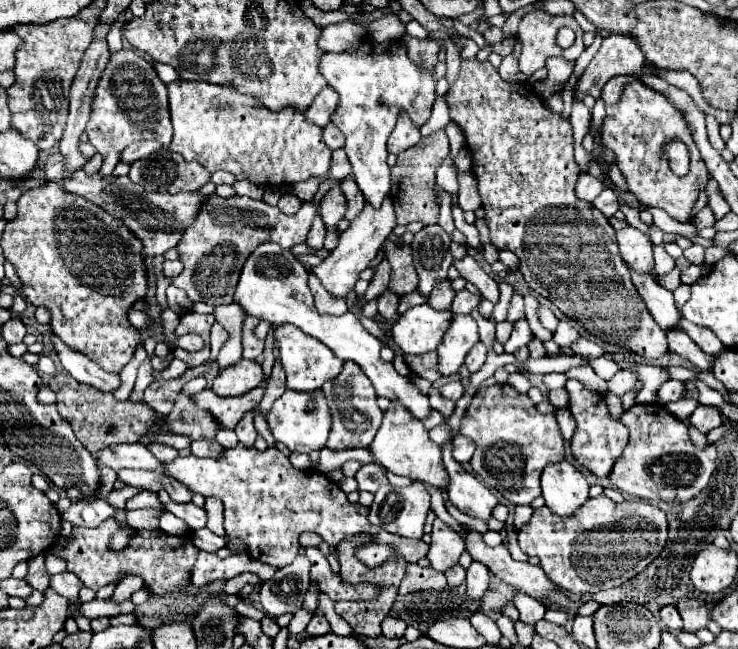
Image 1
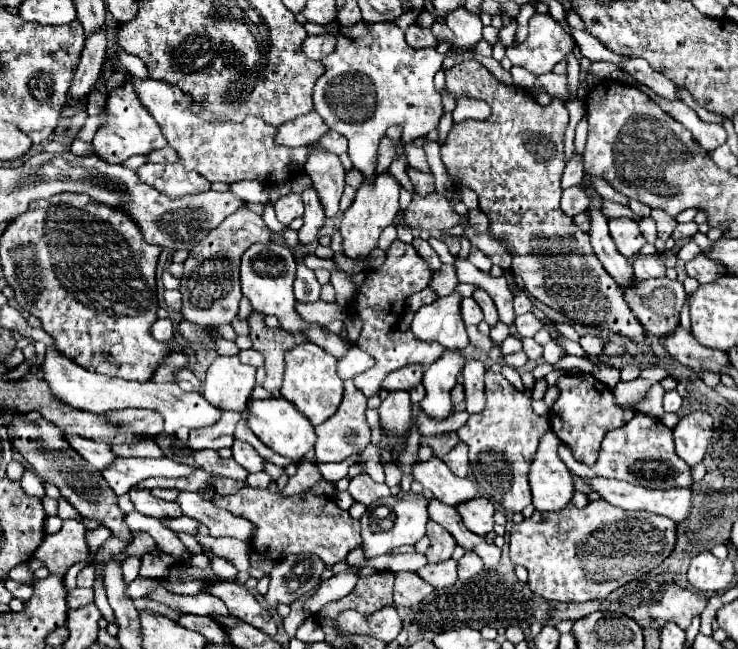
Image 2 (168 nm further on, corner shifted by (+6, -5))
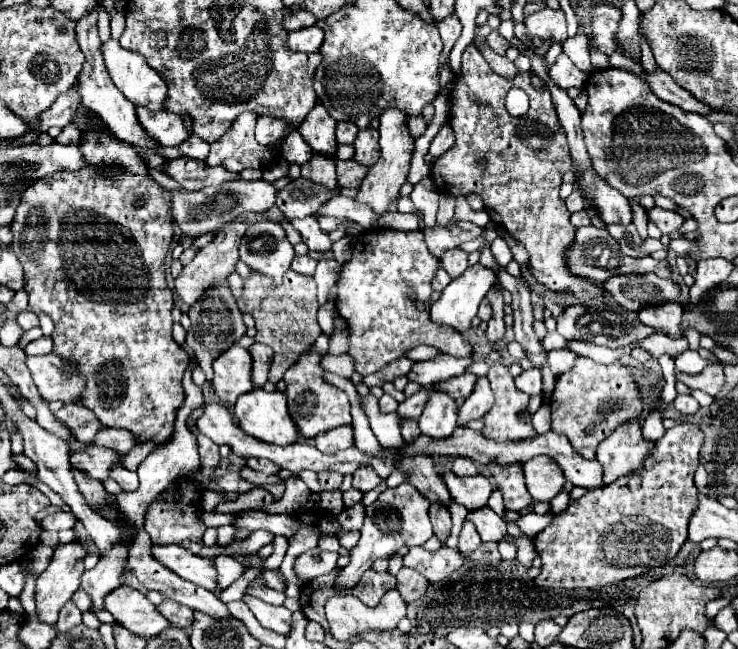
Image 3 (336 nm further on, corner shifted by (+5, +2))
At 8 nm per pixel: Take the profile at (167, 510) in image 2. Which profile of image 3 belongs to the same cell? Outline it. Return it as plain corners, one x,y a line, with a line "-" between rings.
116,463
116,465
112,467
110,477
112,477
124,491
134,491
134,489
138,489
138,475
132,473
132,471
128,471
128,469
124,469
122,463

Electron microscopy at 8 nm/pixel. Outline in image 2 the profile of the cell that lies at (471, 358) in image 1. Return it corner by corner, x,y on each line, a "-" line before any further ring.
469,360
463,368
463,386
467,394
467,412
475,414
481,412
483,402
483,388
485,388
485,368
481,360

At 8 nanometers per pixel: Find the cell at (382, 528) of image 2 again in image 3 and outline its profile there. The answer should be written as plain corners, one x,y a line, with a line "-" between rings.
408,483
382,491
378,499
370,507
366,507
362,537
350,553
350,565
344,567
338,575
338,587
354,587
354,583
358,583
362,573
370,569
374,559
390,557
402,545
406,547
424,545
434,535
432,523
428,519
428,507
430,507
430,501
424,495
418,495
418,491
414,491
414,487
410,487

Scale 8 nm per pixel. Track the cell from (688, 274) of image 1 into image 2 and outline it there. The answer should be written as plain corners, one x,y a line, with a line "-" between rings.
643,280
637,294
625,294
633,314
647,332
663,340
679,326
679,312
685,304
685,288
679,280

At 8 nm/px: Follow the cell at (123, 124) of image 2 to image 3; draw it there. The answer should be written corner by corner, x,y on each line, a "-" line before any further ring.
136,107
136,113
138,113
142,127
148,131
150,137
158,139
160,145
180,145
192,135
186,129
180,115
174,115
168,111
150,113
146,111
146,107

